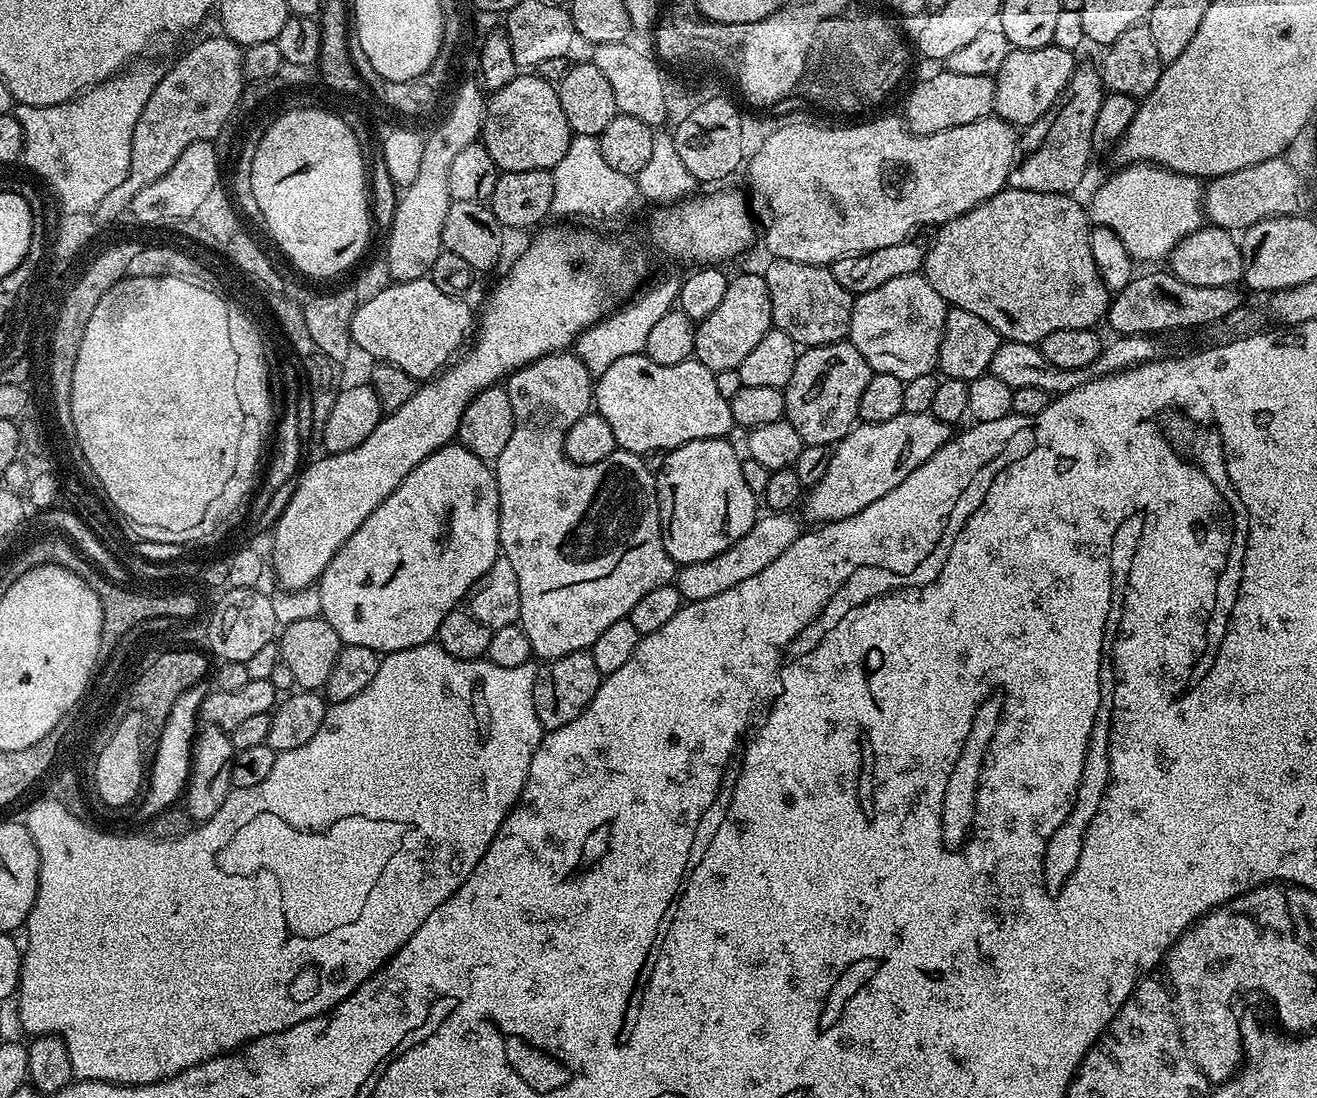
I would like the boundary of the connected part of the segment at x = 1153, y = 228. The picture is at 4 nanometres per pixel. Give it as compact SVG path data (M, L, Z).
M1129 164L1119 170L1093 194L1092 201L1087 201L1089 221L1097 228L1114 230L1133 261L1167 261L1174 246L1205 223L1205 185L1195 176L1178 174L1156 164Z

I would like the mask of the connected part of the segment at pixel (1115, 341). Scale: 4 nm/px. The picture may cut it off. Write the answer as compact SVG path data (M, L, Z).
M1151 335L1116 336L1112 338L1112 341L1108 340L1103 345L1094 362L1082 369L1063 369L1054 366L1049 359L1043 356L1035 344L1004 340L994 354L990 375L994 378L1002 378L1002 382L1006 382L1006 386L1010 386L1012 389L1031 386L1037 390L1046 390L1049 394L1069 392L1082 386L1088 380L1095 380L1098 376L1108 376L1112 372L1125 372L1136 364L1145 364L1151 360L1161 359L1160 344L1156 340L1159 339L1153 338Z

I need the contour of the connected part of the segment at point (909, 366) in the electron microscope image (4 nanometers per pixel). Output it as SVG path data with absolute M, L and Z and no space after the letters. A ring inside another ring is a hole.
M920 272L906 274L902 278L890 278L869 292L859 293L853 299L852 313L847 339L866 358L873 373L892 374L902 381L918 378L921 374L933 374L940 363L940 343L944 337L944 323L950 305L930 286L930 282Z

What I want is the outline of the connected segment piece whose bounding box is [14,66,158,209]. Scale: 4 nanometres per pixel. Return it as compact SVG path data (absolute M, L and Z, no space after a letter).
M129 67L116 73L109 80L95 84L88 91L75 96L73 100L62 102L58 106L30 106L16 104L14 115L22 126L24 151L22 164L33 168L51 191L63 196L68 209L88 208L112 188L120 183L124 170L130 170L130 138L134 138L134 126L138 126L138 114L146 106L150 94L158 79L158 72L152 68Z

